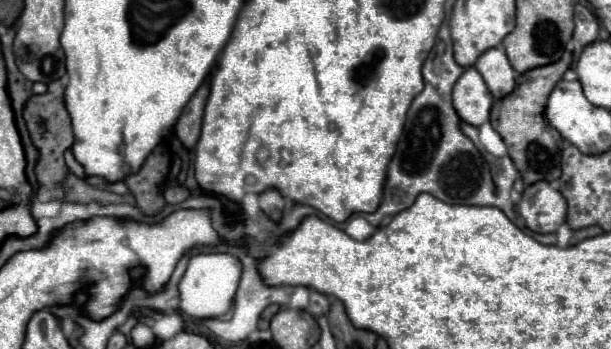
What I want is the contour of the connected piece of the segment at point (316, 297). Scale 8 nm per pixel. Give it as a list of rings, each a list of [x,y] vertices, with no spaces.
[[[311,290],[311,298],[309,298],[309,306],[307,306],[307,312],[313,314],[313,316],[319,316],[319,314],[327,314],[329,312],[329,298],[321,292],[315,292]]]

